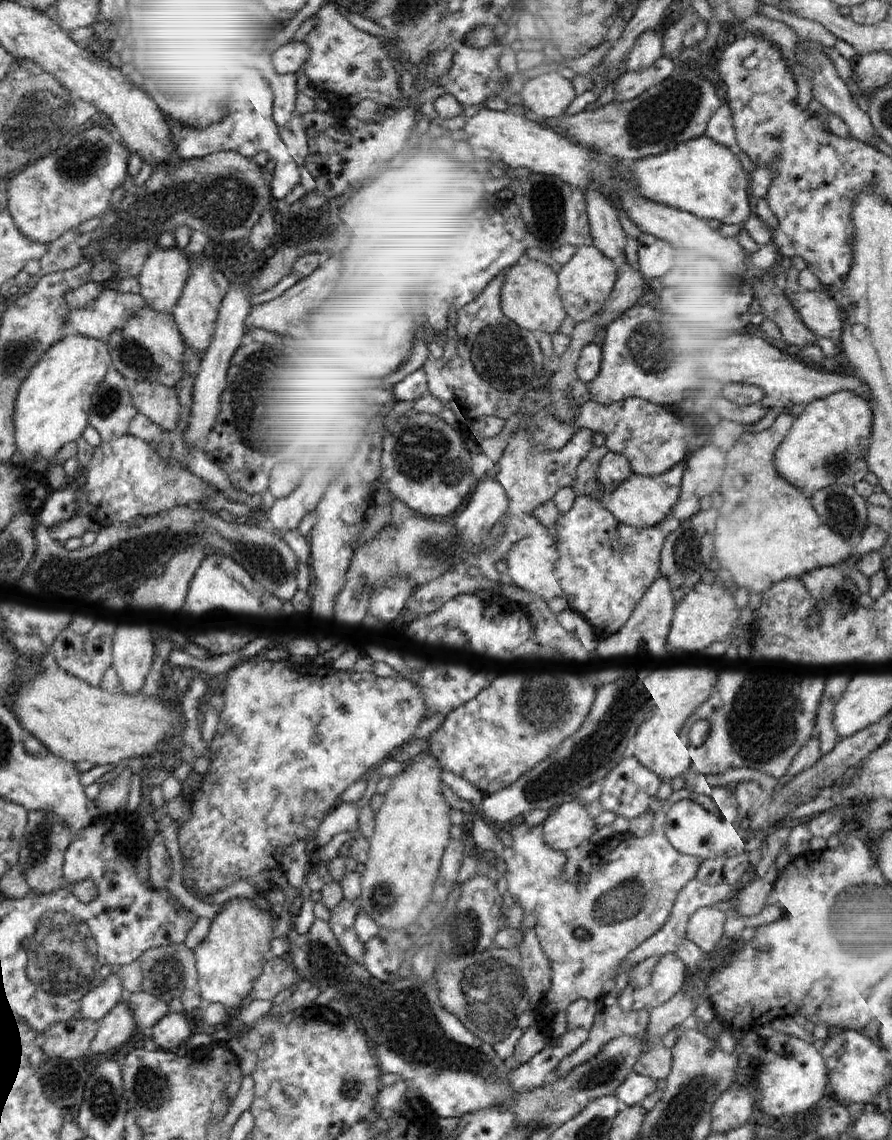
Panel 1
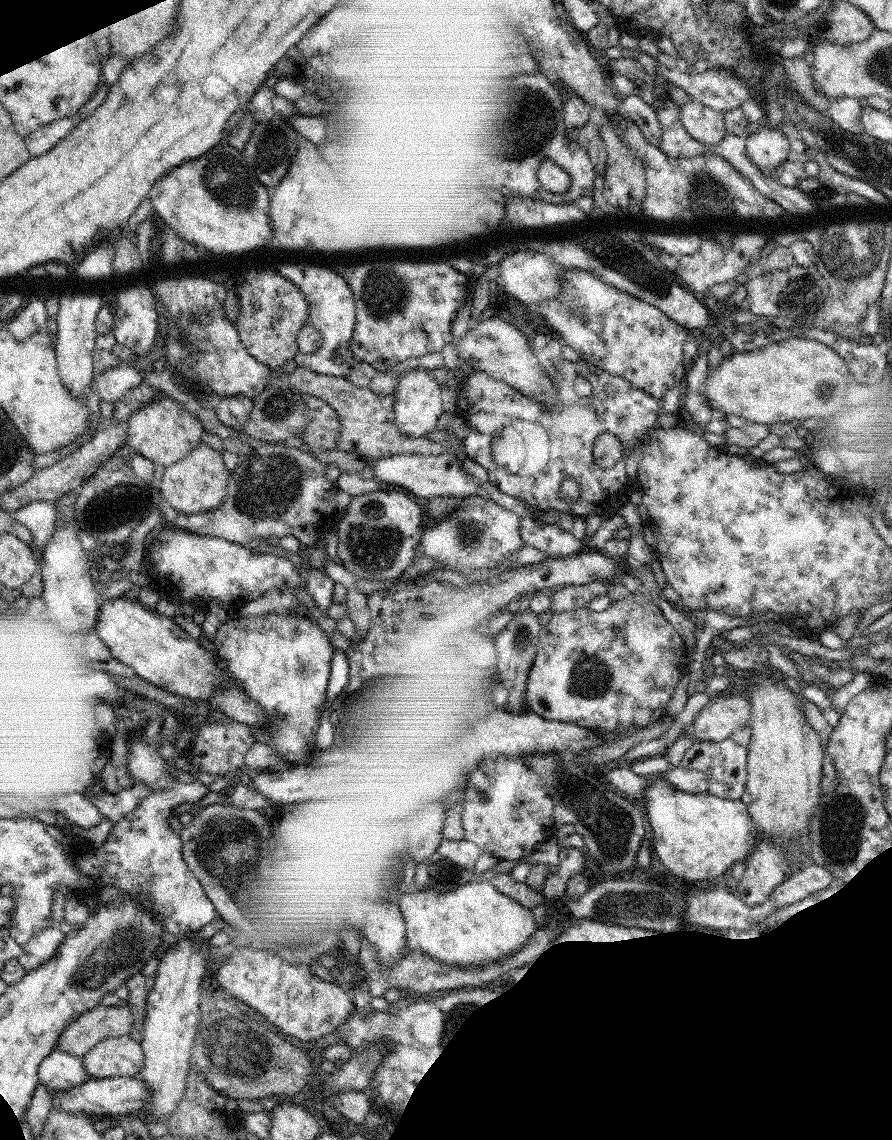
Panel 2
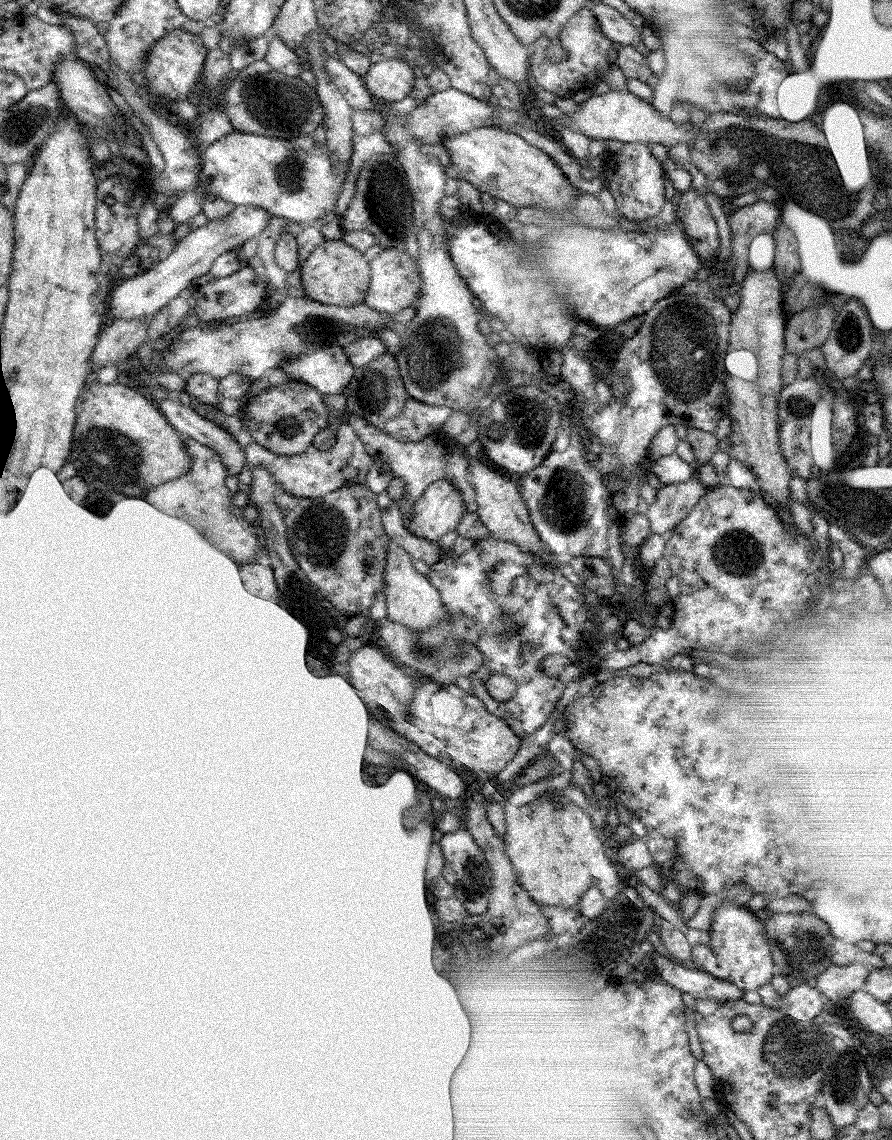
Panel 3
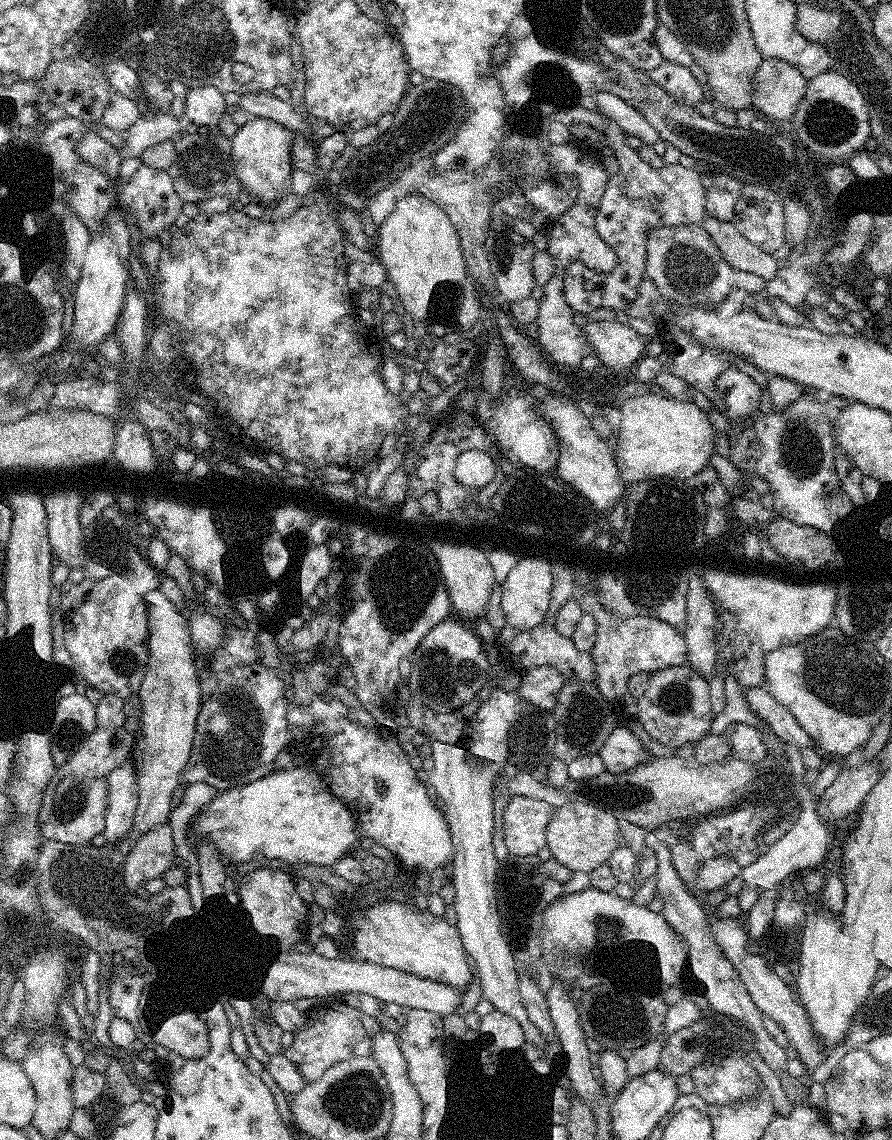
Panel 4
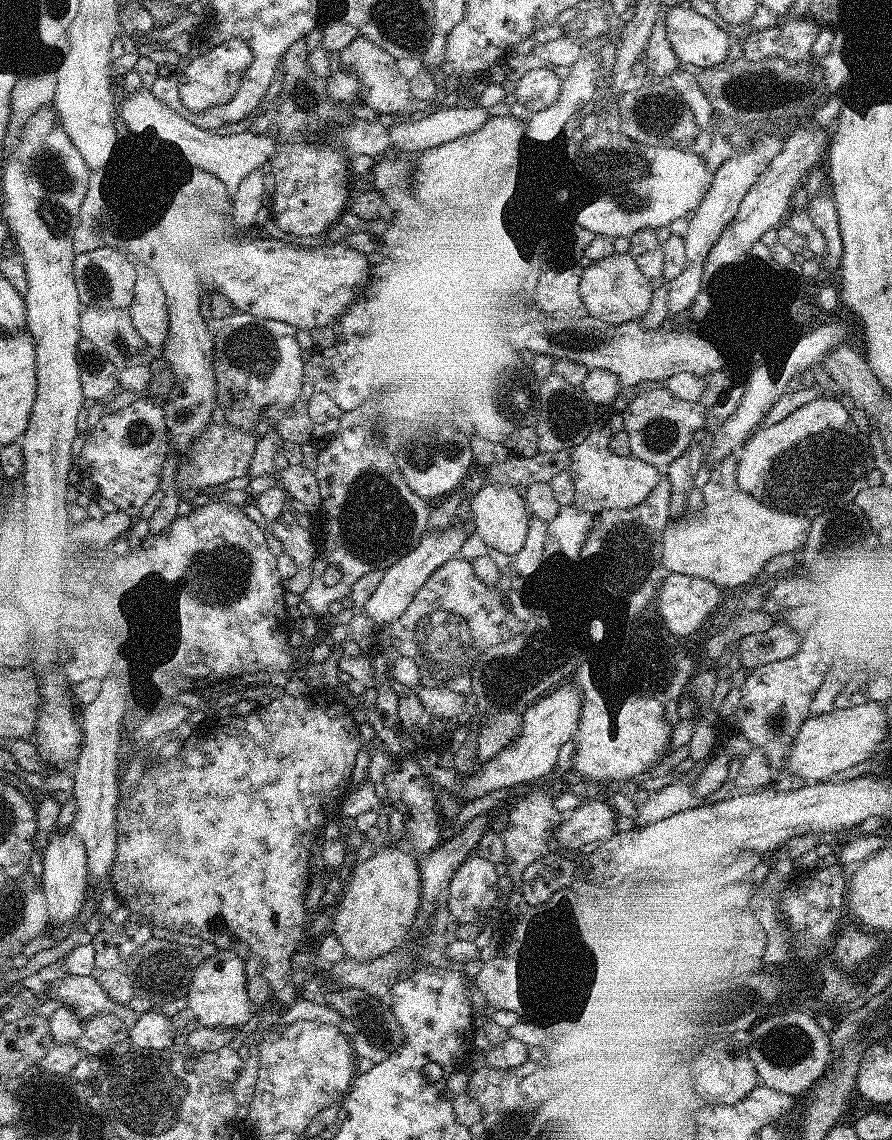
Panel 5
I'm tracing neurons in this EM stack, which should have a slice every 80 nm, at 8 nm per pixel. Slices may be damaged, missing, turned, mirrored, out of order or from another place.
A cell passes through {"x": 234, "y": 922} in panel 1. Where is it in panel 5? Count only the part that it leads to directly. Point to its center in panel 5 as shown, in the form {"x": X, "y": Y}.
{"x": 219, "y": 999}

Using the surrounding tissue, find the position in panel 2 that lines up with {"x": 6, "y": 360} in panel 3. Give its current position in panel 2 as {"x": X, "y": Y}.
{"x": 97, "y": 125}

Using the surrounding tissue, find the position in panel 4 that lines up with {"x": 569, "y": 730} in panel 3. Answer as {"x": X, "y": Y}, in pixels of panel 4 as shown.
{"x": 414, "y": 412}

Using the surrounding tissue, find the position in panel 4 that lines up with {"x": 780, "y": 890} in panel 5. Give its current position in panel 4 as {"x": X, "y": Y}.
{"x": 818, "y": 283}

